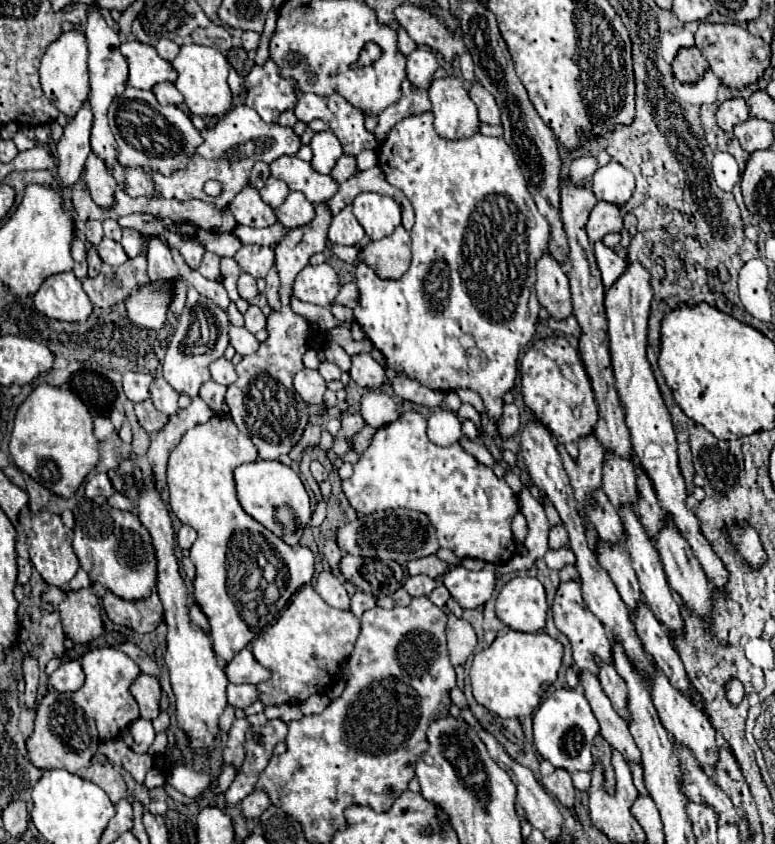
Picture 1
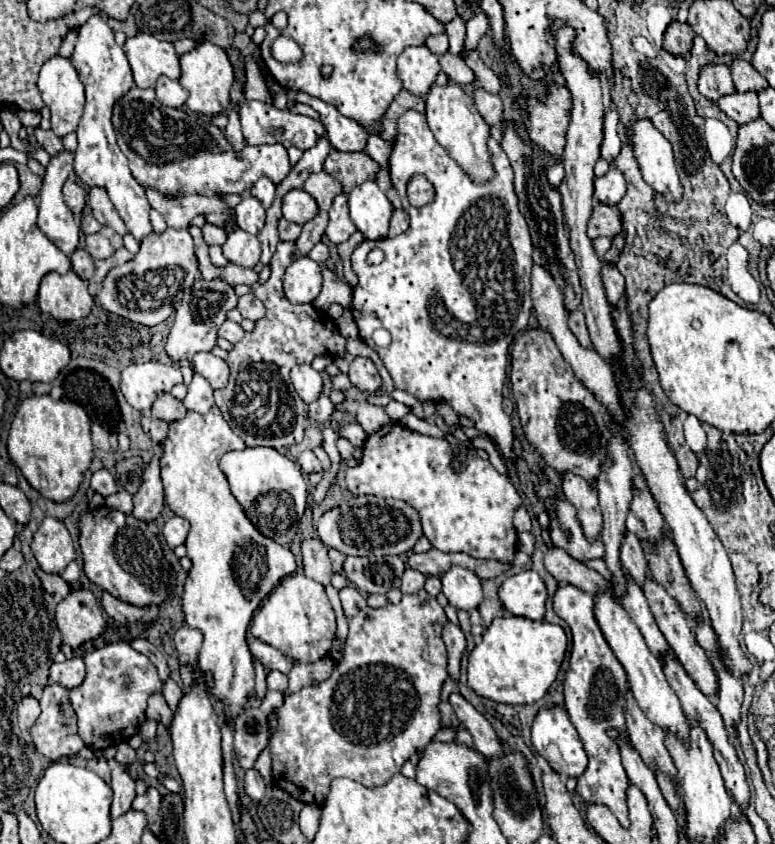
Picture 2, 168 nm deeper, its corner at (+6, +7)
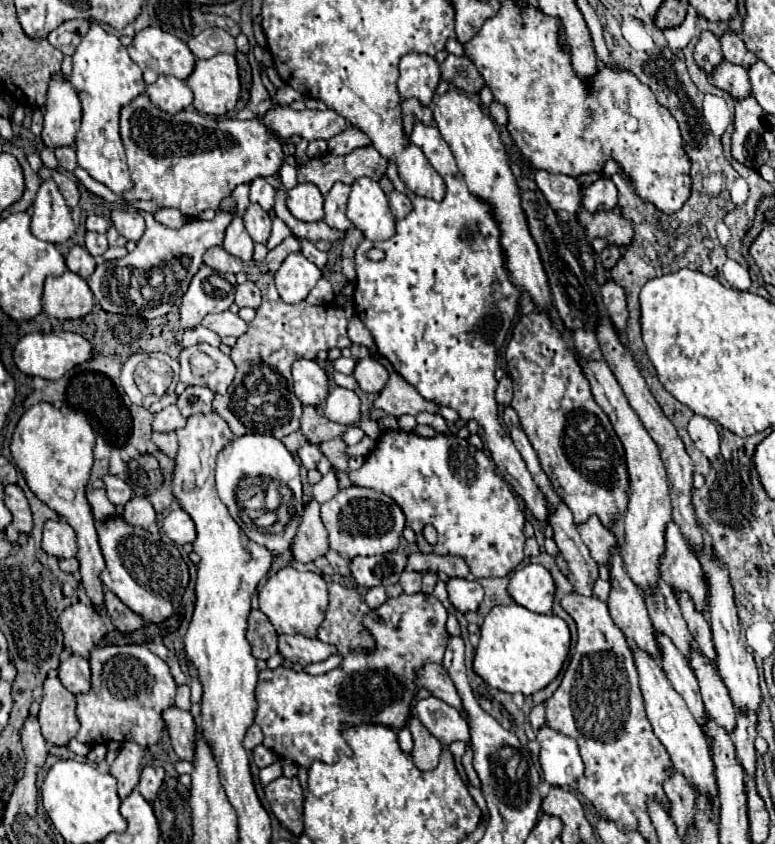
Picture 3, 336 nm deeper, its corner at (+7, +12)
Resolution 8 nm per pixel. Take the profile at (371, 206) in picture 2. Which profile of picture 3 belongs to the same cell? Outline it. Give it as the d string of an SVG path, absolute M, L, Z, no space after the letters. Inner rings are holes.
M362 177L352 183L346 215L366 239L380 241L394 235L396 223L388 207L388 197L374 179Z

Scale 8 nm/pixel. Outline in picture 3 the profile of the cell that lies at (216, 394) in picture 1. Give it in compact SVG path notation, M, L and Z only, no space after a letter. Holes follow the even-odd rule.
M192 385L192 387L186 387L184 393L178 397L178 409L182 411L184 417L190 417L194 413L208 413L212 411L212 399L214 399L214 393L202 385Z

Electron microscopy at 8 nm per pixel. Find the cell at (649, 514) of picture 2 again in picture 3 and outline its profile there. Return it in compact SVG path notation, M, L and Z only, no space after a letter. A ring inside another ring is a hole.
M674 521L666 523L666 551L660 555L660 577L672 589L688 591L698 611L708 611L708 607L704 607L704 579L700 579L700 563Z

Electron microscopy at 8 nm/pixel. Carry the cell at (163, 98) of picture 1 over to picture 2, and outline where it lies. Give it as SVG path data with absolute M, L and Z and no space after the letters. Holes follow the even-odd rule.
M161 76L157 80L155 92L157 92L157 100L169 108L181 108L189 98L189 92L185 92L185 88L181 88L177 80L171 80L167 76Z

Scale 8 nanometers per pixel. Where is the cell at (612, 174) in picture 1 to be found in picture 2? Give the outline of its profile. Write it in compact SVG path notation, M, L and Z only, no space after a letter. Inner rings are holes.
M611 168L605 176L595 180L595 198L603 204L615 206L619 204L619 200L625 196L627 184L623 174L617 168Z

